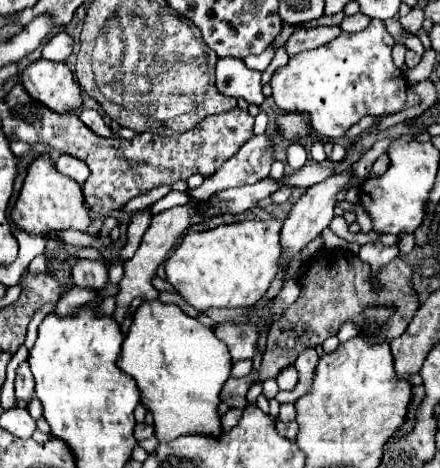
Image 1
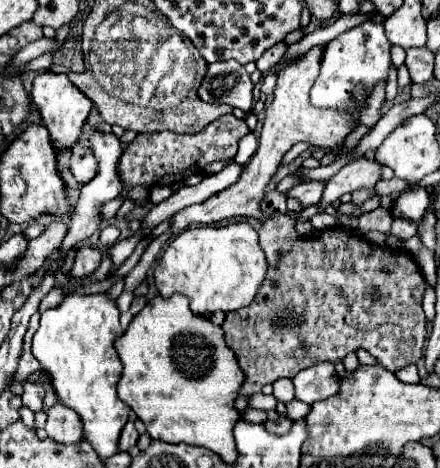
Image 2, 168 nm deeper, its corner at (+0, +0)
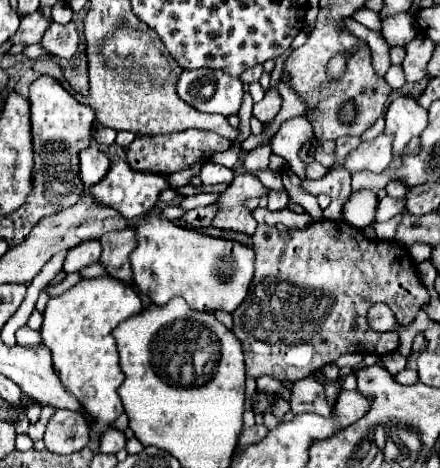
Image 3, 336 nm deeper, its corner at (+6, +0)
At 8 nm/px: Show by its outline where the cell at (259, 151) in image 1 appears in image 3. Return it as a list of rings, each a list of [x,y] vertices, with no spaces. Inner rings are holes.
[[[127,226],[125,230],[101,236],[99,242],[103,246],[101,262],[107,266],[109,276],[121,282],[131,282],[133,270],[129,256],[137,248],[137,230],[133,226]]]

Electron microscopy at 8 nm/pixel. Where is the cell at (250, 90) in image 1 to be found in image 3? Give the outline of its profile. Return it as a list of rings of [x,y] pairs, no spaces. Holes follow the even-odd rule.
[[[195,68],[181,74],[177,82],[177,94],[199,112],[231,116],[239,112],[243,84],[239,78],[233,78],[227,72]]]

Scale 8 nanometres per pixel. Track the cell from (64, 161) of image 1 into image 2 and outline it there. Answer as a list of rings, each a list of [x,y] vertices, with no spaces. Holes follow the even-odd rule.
[[[77,144],[71,150],[71,172],[73,172],[75,180],[79,180],[83,184],[93,180],[93,176],[97,172],[97,160],[95,160],[91,148]]]

